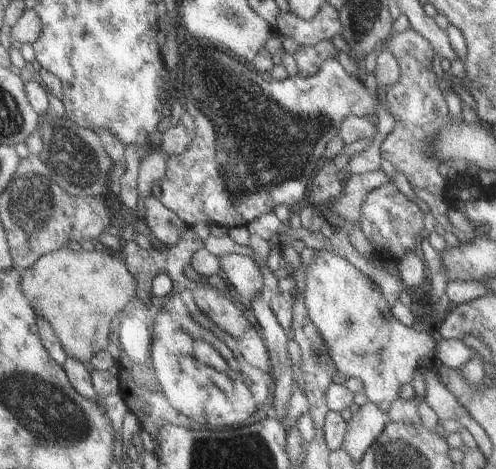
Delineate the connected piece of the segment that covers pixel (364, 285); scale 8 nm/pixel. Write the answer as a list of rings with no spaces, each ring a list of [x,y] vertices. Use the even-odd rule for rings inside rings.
[[[315,251],[315,257],[305,269],[305,287],[301,294],[309,320],[323,339],[337,374],[345,378],[359,378],[365,398],[386,412],[390,402],[398,398],[398,390],[402,384],[410,382],[413,370],[430,361],[437,343],[436,338],[427,332],[417,332],[400,324],[391,315],[378,287],[350,262],[331,251]]]

